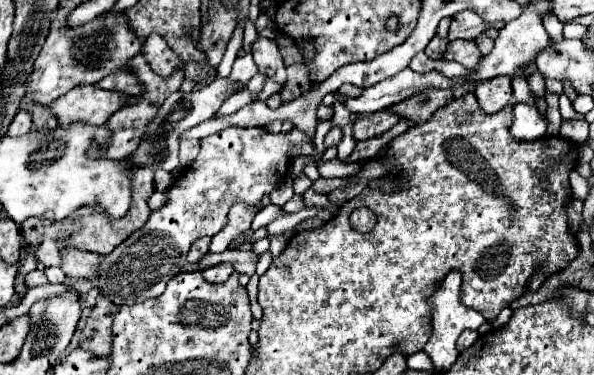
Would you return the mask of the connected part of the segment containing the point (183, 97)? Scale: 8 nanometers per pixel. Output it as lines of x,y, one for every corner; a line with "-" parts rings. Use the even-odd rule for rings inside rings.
247,21
244,27
244,38
242,48
245,50
243,57
237,57
231,69
231,75
225,79
215,77
211,83
207,83
205,87
193,89
191,93
183,93
183,91
175,91
173,95
169,95
169,99
165,99
165,103
159,107
157,111
157,119
153,119
153,123
149,123
149,127
145,127
145,139
141,139
141,143
137,145
137,151
133,151
133,155
127,157
127,161
133,167
147,167
151,163
155,163
155,167
165,169
165,171
173,171
175,167
179,167
179,135
181,131
187,131
189,127
195,127
197,123
203,123
205,119
211,119
217,109
221,107
221,103
247,87
247,83
251,81
251,77
255,77
257,65
253,63
251,54
251,45
257,39
258,32
251,21

